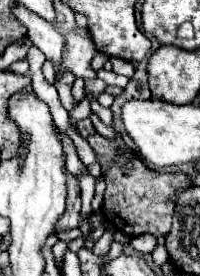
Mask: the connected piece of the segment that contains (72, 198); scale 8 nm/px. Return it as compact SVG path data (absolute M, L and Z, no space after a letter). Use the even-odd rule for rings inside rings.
M66 172L66 190L68 190L66 210L58 218L58 224L54 224L54 230L58 232L78 228L80 224L80 186L78 186L78 180L70 172Z

